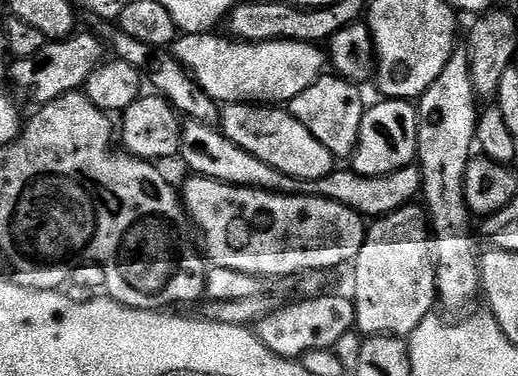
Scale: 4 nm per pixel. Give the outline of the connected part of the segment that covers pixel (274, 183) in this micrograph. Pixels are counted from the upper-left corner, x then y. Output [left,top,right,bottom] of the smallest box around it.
[179,119,421,219]

